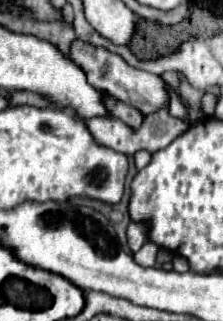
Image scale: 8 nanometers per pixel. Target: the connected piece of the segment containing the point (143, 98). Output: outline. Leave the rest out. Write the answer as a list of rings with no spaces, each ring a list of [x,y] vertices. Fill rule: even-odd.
[[[74,40],[70,44],[70,60],[74,60],[78,68],[82,68],[90,86],[94,86],[96,90],[112,94],[114,98],[126,102],[128,106],[140,110],[144,116],[152,114],[154,110],[160,110],[162,106],[168,106],[168,102],[170,102],[168,90],[164,88],[164,80],[160,76],[130,66],[122,56],[118,56],[118,54],[114,54],[102,46],[82,42],[82,48],[80,48],[80,40]]]

